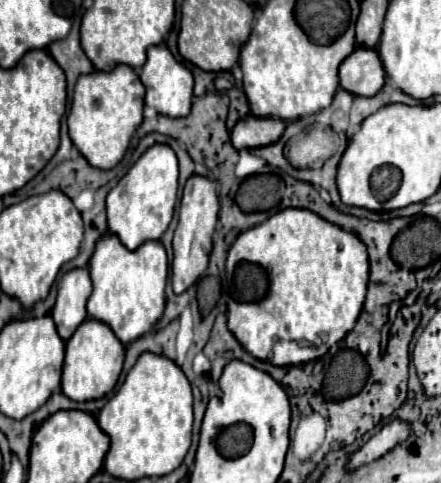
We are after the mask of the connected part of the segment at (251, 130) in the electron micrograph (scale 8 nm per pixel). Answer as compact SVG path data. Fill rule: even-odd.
M249 113L245 119L241 119L231 133L231 141L235 149L251 149L251 147L263 147L267 143L275 143L279 135L285 131L287 123L277 117L257 117Z

